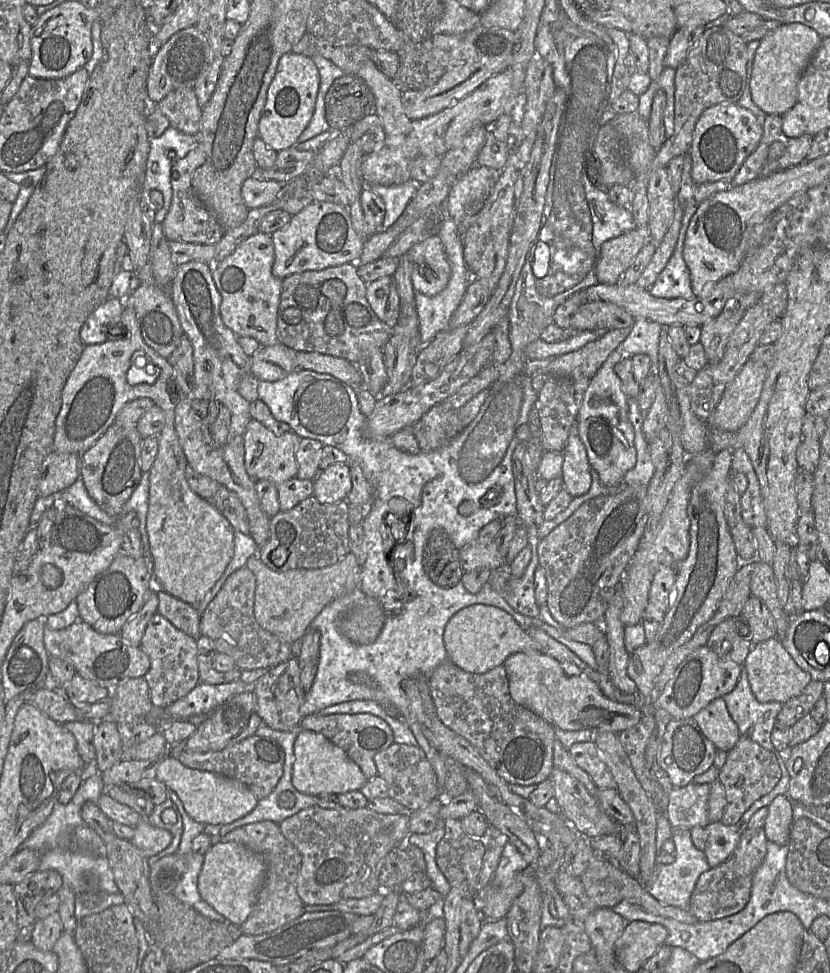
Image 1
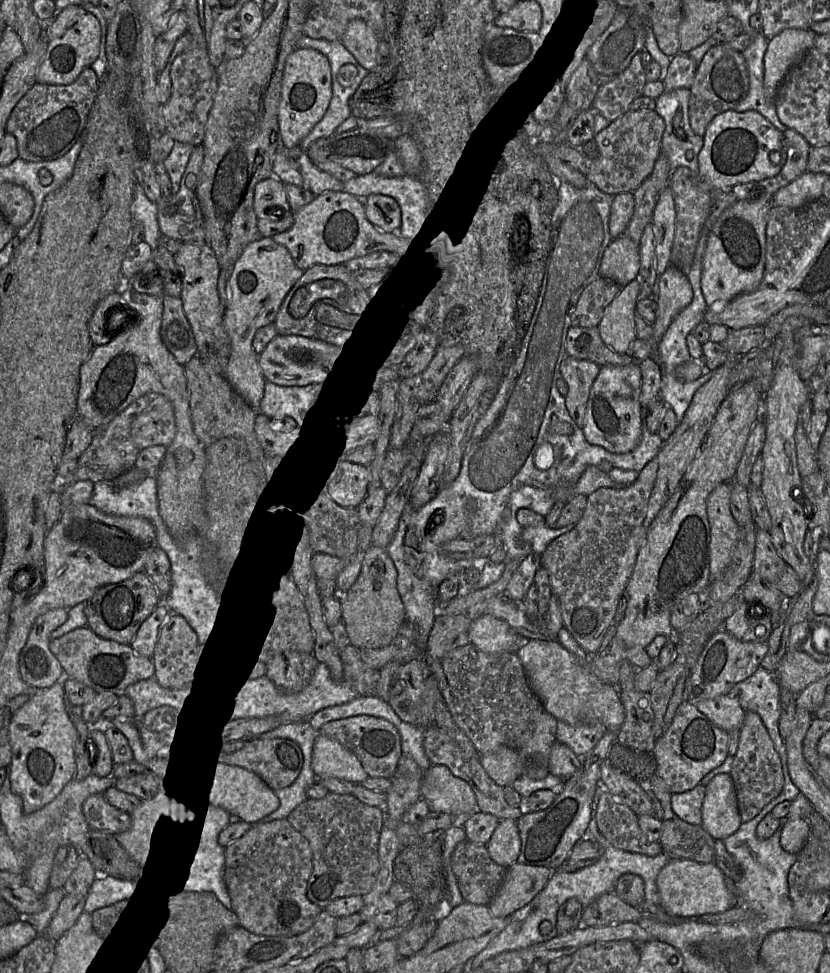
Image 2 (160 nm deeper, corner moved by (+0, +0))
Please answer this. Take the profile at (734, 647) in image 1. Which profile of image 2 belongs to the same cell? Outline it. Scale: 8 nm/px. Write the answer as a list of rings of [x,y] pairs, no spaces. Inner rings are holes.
[[[742,602],[734,613],[726,619],[722,628],[743,642],[766,642],[773,631],[769,613],[761,619],[751,619],[747,615],[748,602]]]

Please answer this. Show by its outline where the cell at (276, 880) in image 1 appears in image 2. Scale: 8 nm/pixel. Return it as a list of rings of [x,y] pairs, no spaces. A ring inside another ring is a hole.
[[[287,819],[250,823],[251,828],[225,849],[224,881],[238,925],[262,936],[295,936],[308,930],[322,908],[307,898],[307,883],[312,872],[312,851],[308,841]]]

